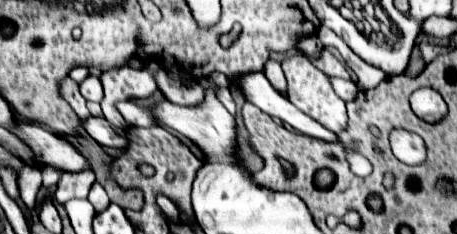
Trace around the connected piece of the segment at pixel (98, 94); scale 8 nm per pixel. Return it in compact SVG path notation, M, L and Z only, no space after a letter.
M88 76L82 84L80 84L80 92L86 100L92 100L92 102L100 102L102 100L102 84L96 76Z

